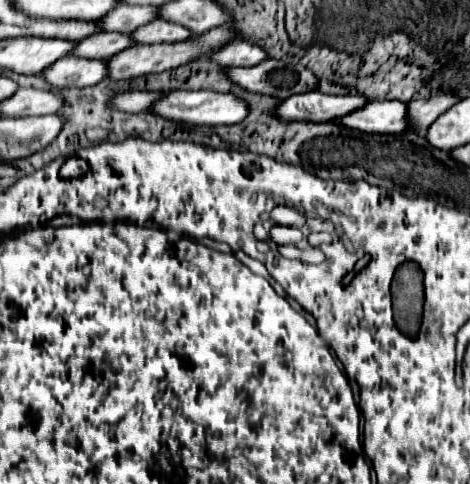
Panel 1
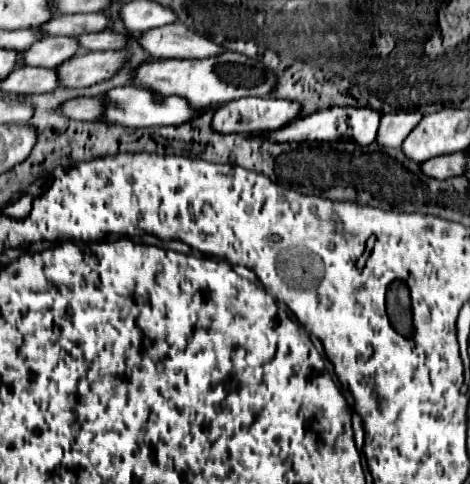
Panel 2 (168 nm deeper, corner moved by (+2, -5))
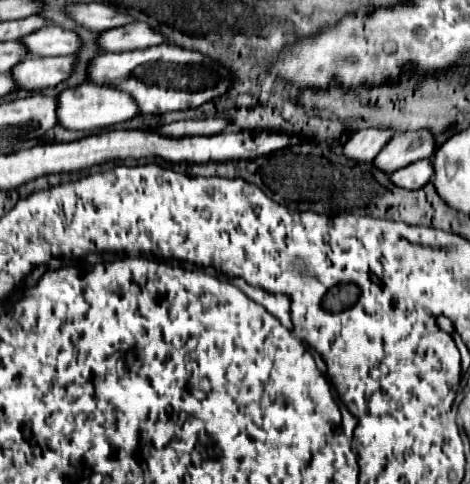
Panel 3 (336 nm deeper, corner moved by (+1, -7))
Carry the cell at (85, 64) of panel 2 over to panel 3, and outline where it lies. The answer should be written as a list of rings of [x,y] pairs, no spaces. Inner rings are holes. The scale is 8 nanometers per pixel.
[[[73,55],[65,57],[29,57],[17,67],[13,67],[11,75],[15,75],[17,85],[21,89],[41,91],[47,87],[55,87],[67,81],[73,75],[77,59]]]

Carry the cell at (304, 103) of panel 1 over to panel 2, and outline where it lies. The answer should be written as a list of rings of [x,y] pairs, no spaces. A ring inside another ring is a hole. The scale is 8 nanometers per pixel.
[[[246,97],[224,103],[216,109],[212,119],[212,129],[218,133],[260,133],[284,127],[294,121],[300,113],[300,105],[296,101],[284,99],[260,99]]]

